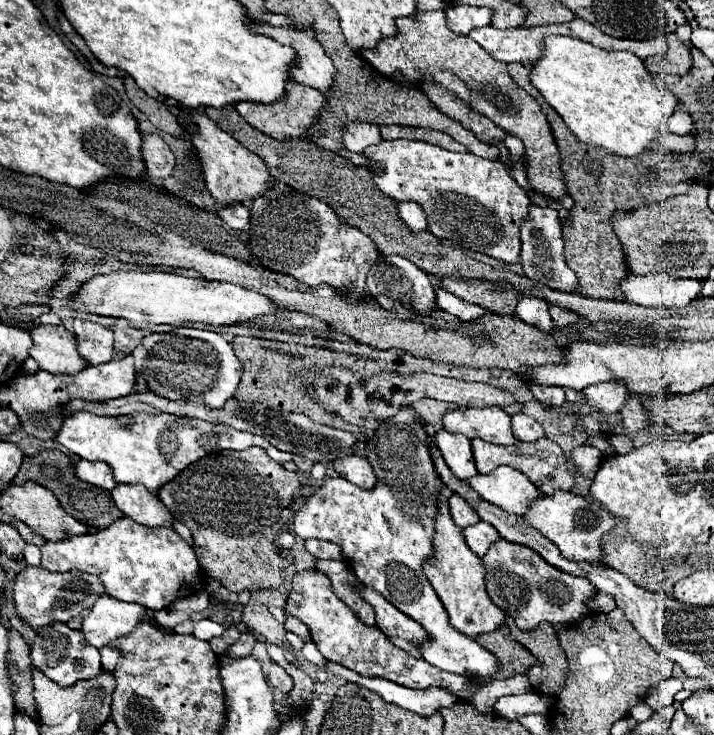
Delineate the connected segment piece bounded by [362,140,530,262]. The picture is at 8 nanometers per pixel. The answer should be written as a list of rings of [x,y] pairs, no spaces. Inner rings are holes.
[[[390,140],[362,152],[370,164],[378,164],[372,180],[396,202],[416,202],[426,212],[428,230],[438,238],[450,238],[460,246],[488,254],[502,262],[520,260],[520,224],[528,214],[528,196],[514,182],[500,160],[486,160],[472,152],[456,154],[428,142]]]

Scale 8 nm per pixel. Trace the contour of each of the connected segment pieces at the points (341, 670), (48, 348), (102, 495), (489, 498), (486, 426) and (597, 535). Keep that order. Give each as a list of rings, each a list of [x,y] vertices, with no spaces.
[[[328,664],[328,668],[332,670],[334,676],[344,678],[344,680],[354,682],[354,684],[360,684],[360,686],[366,686],[368,690],[374,690],[376,694],[380,694],[386,702],[396,704],[396,706],[410,710],[414,714],[420,714],[420,716],[432,716],[432,714],[440,712],[442,708],[450,708],[458,700],[456,694],[452,694],[444,688],[432,686],[426,690],[412,690],[412,688],[400,686],[396,682],[388,682],[384,678],[360,676],[360,674],[352,672],[340,664]]]
[[[32,324],[28,328],[28,334],[32,336],[32,348],[30,356],[40,364],[40,370],[52,372],[52,374],[76,374],[82,368],[86,368],[84,358],[78,354],[76,338],[64,328],[64,326],[44,326],[44,324]]]
[[[44,450],[44,452],[38,452],[34,456],[26,456],[22,466],[20,466],[20,472],[12,480],[12,484],[24,484],[24,482],[36,482],[36,484],[42,484],[44,488],[48,488],[50,492],[54,492],[54,496],[62,502],[64,510],[68,510],[76,520],[88,522],[88,526],[92,526],[92,528],[106,528],[124,516],[116,508],[110,492],[82,482],[76,476],[74,462],[66,454],[62,454],[60,450]]]
[[[498,466],[490,474],[478,474],[468,484],[484,498],[486,502],[500,506],[510,514],[524,516],[530,504],[540,496],[538,488],[522,474],[510,466]]]
[[[500,406],[452,410],[444,416],[444,430],[460,432],[464,436],[480,438],[492,444],[514,444],[510,416]]]
[[[558,490],[554,496],[538,498],[524,518],[528,518],[528,524],[538,528],[548,540],[552,540],[560,548],[564,558],[588,564],[602,564],[600,558],[604,556],[604,550],[600,542],[618,524],[618,520],[610,516],[610,512],[602,508],[598,502],[562,490]]]

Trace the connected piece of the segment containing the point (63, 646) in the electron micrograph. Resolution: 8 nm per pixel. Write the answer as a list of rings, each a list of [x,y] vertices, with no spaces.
[[[62,622],[48,624],[38,630],[38,636],[30,648],[30,660],[34,668],[44,672],[52,682],[60,684],[62,688],[68,688],[80,680],[92,680],[102,672],[98,650],[92,648],[80,632],[70,630]]]

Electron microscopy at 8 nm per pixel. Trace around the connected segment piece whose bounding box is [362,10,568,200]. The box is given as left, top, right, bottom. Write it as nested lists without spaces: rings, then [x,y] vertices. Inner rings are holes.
[[[442,10],[436,12],[422,12],[418,16],[406,16],[406,18],[398,18],[396,26],[400,28],[400,32],[394,38],[386,38],[382,42],[378,42],[376,52],[362,52],[362,56],[382,74],[392,74],[394,70],[400,70],[408,80],[416,80],[420,86],[428,84],[428,82],[440,82],[444,84],[448,90],[452,90],[456,96],[460,96],[468,106],[472,106],[476,112],[488,116],[492,122],[496,122],[502,130],[518,136],[524,142],[526,148],[526,160],[528,160],[528,184],[532,186],[534,192],[546,194],[554,200],[568,196],[566,184],[564,184],[564,172],[560,168],[560,154],[558,154],[558,146],[552,134],[552,128],[540,108],[540,104],[526,92],[522,90],[518,84],[512,82],[512,78],[506,72],[506,64],[494,60],[480,44],[476,44],[472,38],[462,38],[456,36],[454,32],[448,30],[446,26],[446,16]]]

